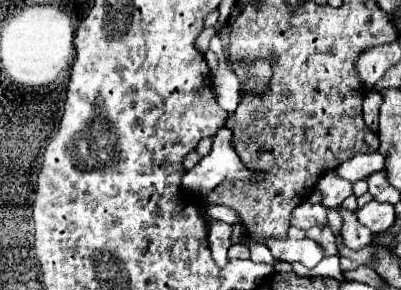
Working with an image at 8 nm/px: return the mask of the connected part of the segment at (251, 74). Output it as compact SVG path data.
M256 60L248 66L234 64L234 72L240 78L240 88L250 90L250 92L264 92L268 88L270 74L272 74L268 62L260 62L260 60Z

